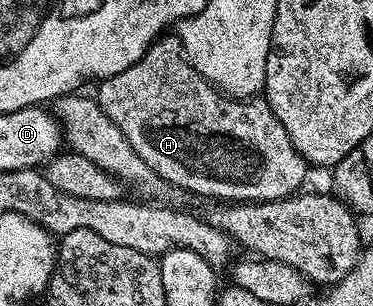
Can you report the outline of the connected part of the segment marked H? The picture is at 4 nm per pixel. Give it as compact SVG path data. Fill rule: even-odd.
M166 33L155 39L136 65L101 80L97 87L98 104L112 125L128 137L128 145L147 165L176 189L211 195L214 201L269 201L295 194L306 179L306 160L292 145L265 98L235 99L223 94L186 59L177 34Z

